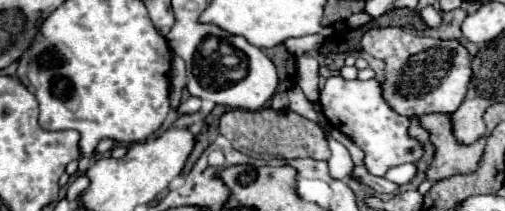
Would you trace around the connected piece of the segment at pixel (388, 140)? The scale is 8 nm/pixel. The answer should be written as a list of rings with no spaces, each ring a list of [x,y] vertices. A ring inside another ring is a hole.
[[[328,76],[324,88],[320,90],[320,106],[324,116],[330,120],[330,126],[338,128],[366,152],[366,168],[372,174],[384,176],[384,172],[390,166],[420,160],[422,148],[416,140],[408,136],[410,120],[390,110],[390,106],[382,100],[380,84],[376,80],[362,82],[362,80],[344,80],[340,76]]]

